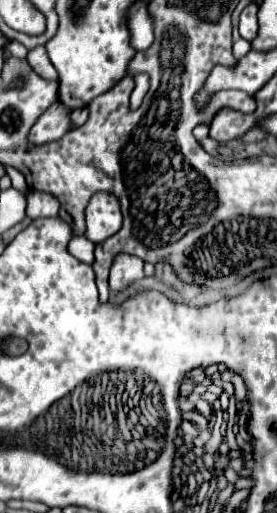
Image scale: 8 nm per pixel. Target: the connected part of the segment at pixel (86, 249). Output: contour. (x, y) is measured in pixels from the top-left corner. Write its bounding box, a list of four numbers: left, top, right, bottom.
[69,237,95,263]

